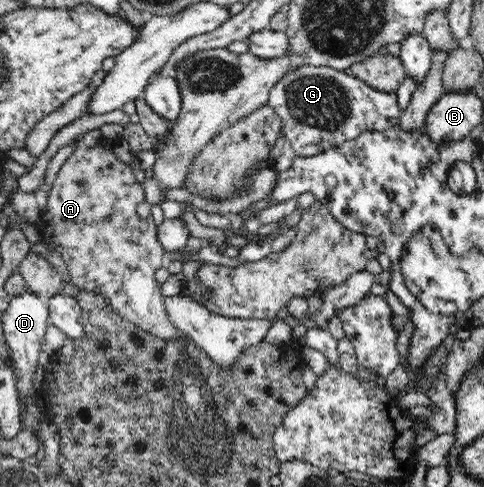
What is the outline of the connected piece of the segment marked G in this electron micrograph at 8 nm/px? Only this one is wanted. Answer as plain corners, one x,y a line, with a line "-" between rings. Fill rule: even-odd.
301,66
284,73
269,92
269,106
282,119
282,132
297,157
316,156
354,140
366,131
382,132
399,124
402,114
396,92
382,92
370,88
363,80
328,66

